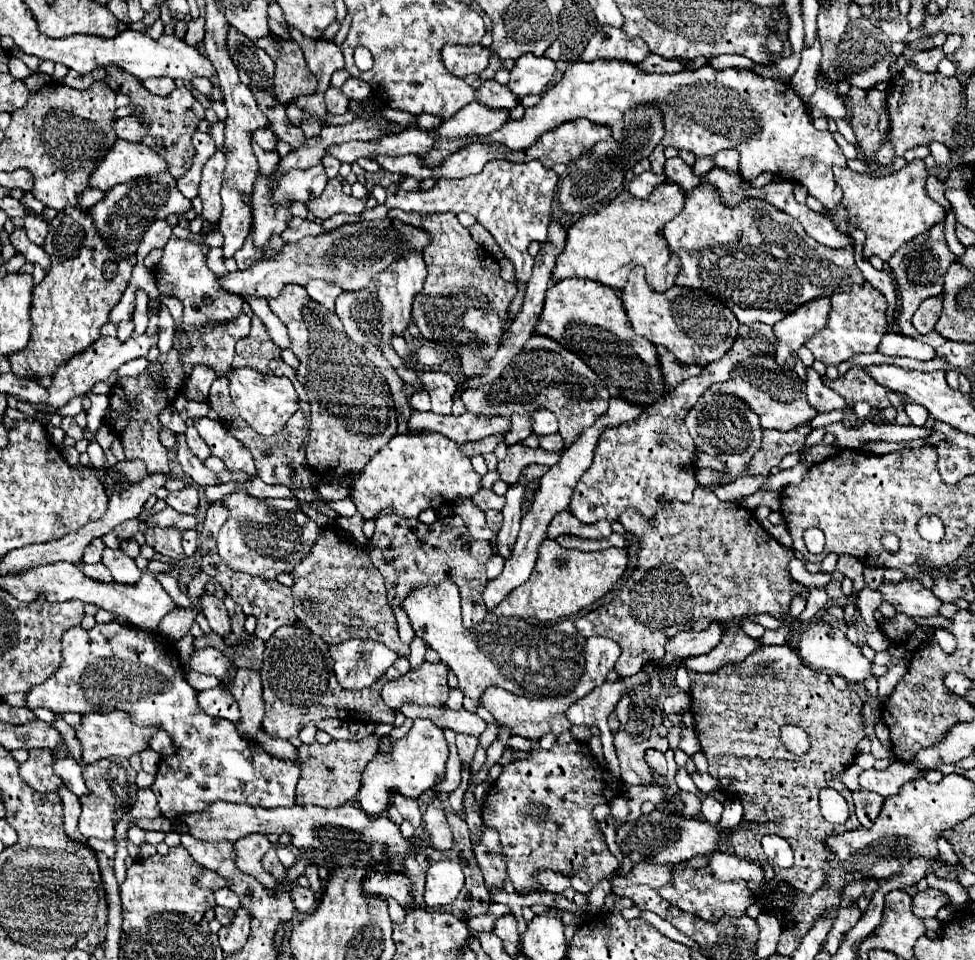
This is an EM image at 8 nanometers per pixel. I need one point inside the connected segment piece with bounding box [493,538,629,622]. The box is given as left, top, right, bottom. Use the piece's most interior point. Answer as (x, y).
(564, 582)

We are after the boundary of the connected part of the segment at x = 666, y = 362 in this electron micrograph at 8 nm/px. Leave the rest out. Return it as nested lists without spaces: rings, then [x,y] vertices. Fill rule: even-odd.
[[[669,352],[661,354],[659,360],[661,360],[661,370],[663,370],[663,376],[665,376],[665,382],[667,382],[669,388],[675,388],[675,386],[679,384],[679,380],[687,380],[689,376],[697,376],[697,374],[701,372],[699,366],[679,364],[679,362],[675,360],[675,356],[669,354]],[[675,376],[679,378],[677,382],[675,382]]]

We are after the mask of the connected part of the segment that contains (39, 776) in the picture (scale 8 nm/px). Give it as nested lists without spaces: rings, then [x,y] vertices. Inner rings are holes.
[[[29,750],[29,758],[19,766],[19,776],[39,792],[59,790],[63,786],[61,778],[53,770],[55,754],[51,750]]]

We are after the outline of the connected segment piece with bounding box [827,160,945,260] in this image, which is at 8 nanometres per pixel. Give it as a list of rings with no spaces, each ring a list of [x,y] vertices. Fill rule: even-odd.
[[[913,160],[905,164],[901,170],[891,172],[885,178],[873,178],[867,174],[853,172],[851,168],[835,168],[835,182],[843,188],[843,200],[841,204],[829,212],[827,216],[837,224],[841,232],[847,232],[847,220],[853,226],[859,226],[865,230],[867,240],[863,248],[863,256],[879,256],[881,260],[889,260],[895,250],[905,246],[911,238],[931,230],[931,226],[945,220],[945,208],[937,204],[933,198],[929,198],[925,190],[927,182],[927,168],[923,160]]]

